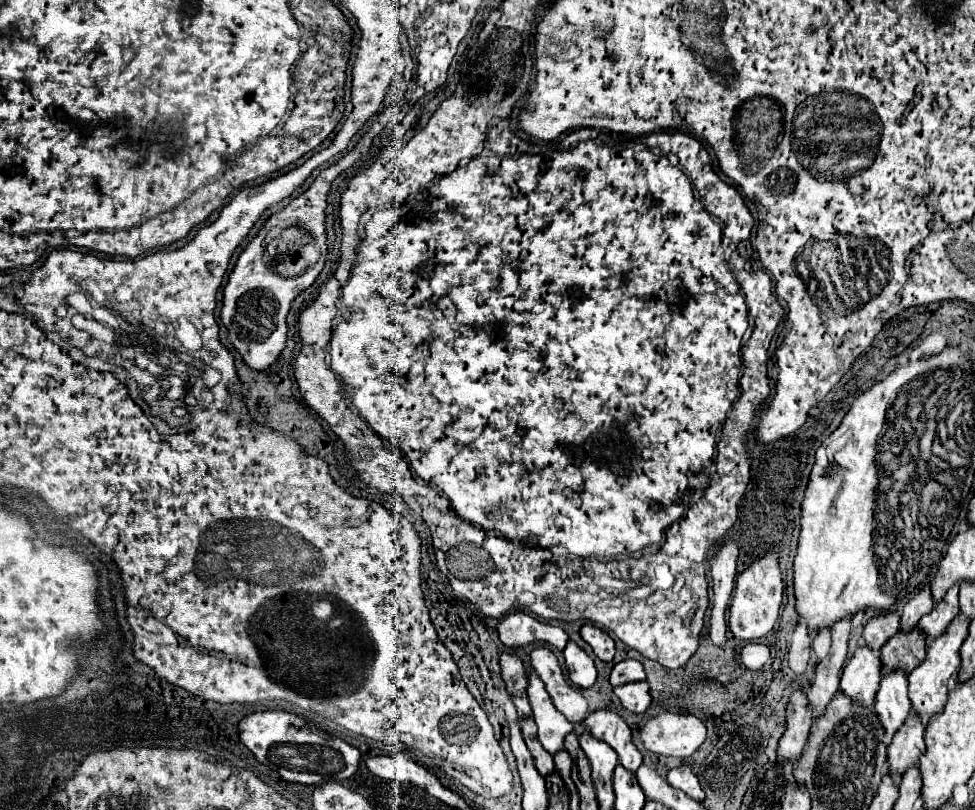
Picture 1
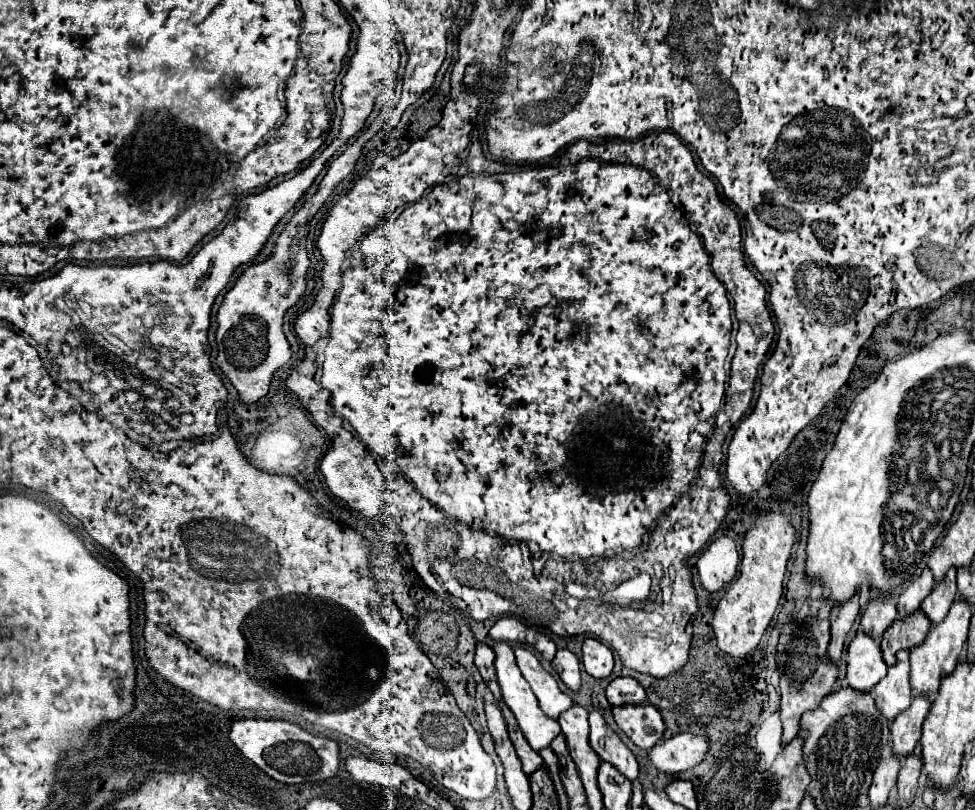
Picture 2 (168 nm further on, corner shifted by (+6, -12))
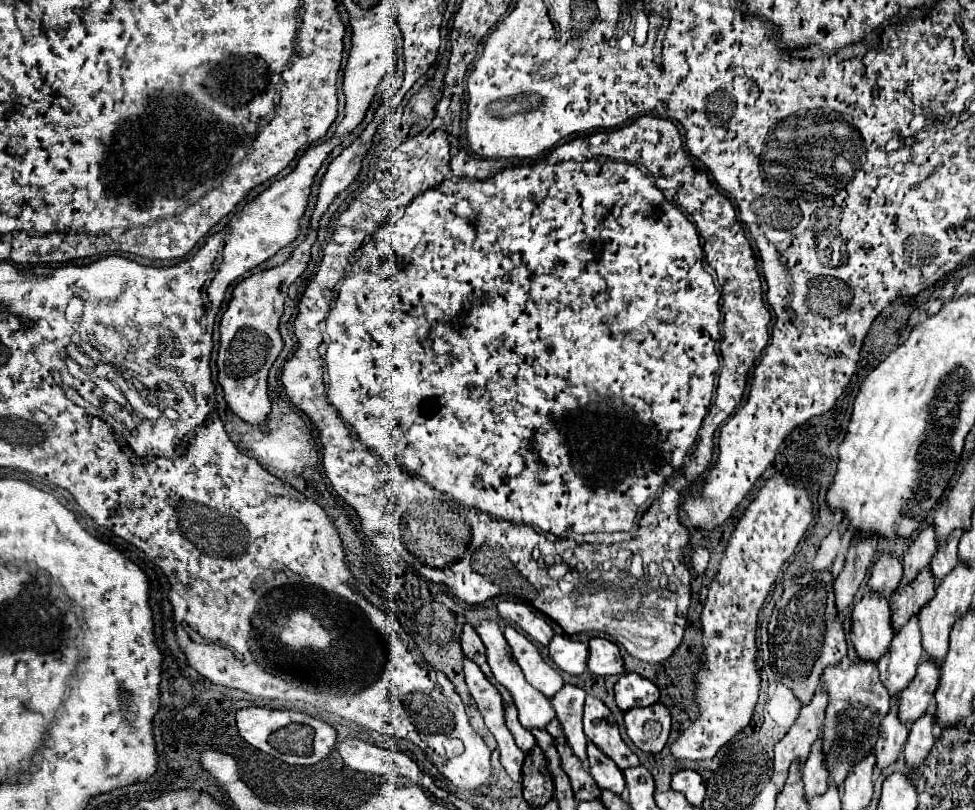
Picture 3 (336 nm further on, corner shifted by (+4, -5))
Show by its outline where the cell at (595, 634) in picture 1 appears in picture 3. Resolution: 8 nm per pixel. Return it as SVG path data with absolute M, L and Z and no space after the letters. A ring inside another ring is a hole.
M595 637L589 641L589 669L595 675L623 675L625 665L619 653L619 647L603 637Z

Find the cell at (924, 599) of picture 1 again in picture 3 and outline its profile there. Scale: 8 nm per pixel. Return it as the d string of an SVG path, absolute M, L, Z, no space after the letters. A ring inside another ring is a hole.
M923 527L913 535L913 543L909 543L905 555L903 555L903 567L905 567L905 577L903 583L911 581L923 567L931 563L931 557L937 549L937 539L935 539L935 527Z

